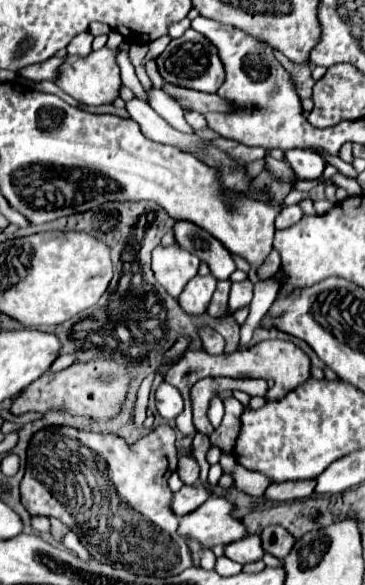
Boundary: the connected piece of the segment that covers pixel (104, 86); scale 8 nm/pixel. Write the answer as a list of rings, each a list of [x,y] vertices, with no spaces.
[[[103,46],[101,50],[95,50],[89,56],[67,54],[63,72],[59,72],[59,76],[55,78],[55,84],[83,104],[89,104],[89,106],[111,104],[119,96],[119,88],[121,88],[121,76],[119,76],[119,66],[115,62],[115,52]]]

